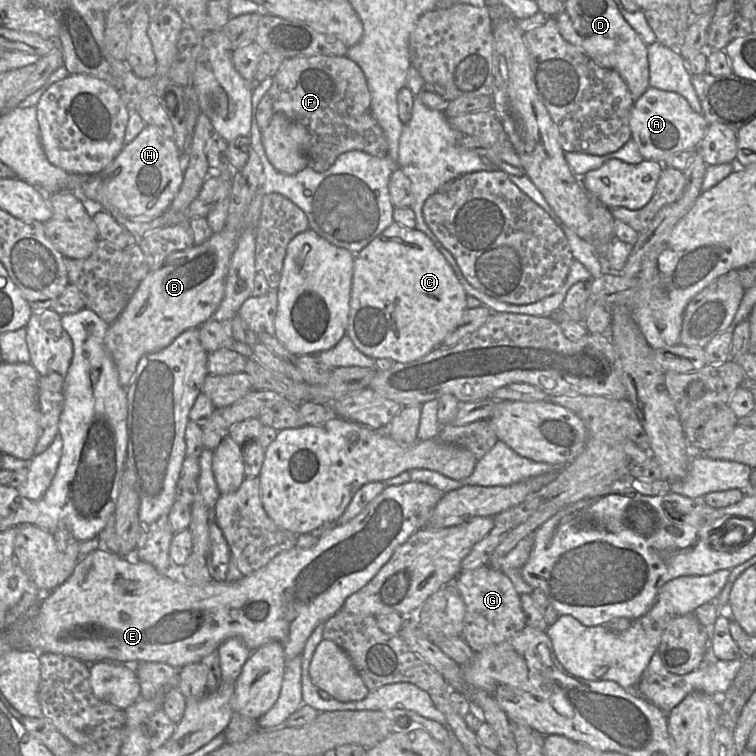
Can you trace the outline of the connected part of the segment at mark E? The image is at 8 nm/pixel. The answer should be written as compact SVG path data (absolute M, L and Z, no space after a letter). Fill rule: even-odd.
M411 480L402 485L387 486L354 518L344 524L338 523L321 535L314 546L306 549L295 546L283 551L266 566L233 583L215 580L207 583L179 582L160 574L147 562L129 562L117 553L97 549L82 556L68 579L42 597L33 618L19 624L26 626L26 647L40 654L71 656L86 664L147 661L166 663L180 669L200 662L218 650L225 640L239 637L251 651L270 641L278 641L288 661L302 655L308 638L318 624L337 614L345 600L365 586L400 545L426 527L444 494L434 486Z

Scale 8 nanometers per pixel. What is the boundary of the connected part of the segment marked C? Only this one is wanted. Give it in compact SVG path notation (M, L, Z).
M396 222L374 238L365 248L354 255L354 273L351 289L349 322L346 335L350 337L355 347L367 357L376 359L391 359L396 363L408 363L419 360L435 348L441 346L444 339L458 324L467 308L467 293L458 280L453 268L432 240L417 228L406 228Z

